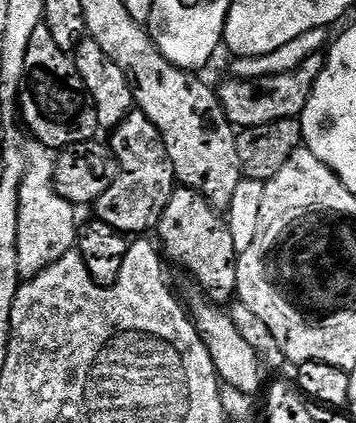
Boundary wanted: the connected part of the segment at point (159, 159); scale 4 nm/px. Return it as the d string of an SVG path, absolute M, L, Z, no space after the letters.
M138 108L132 109L110 134L112 154L120 165L120 175L114 180L109 190L94 203L95 217L101 222L110 224L110 228L120 230L125 236L144 236L147 230L155 231L162 220L162 212L166 212L166 204L170 204L170 196L178 189L176 173L170 164L170 156L166 152L166 144L154 128L150 116L146 116Z

